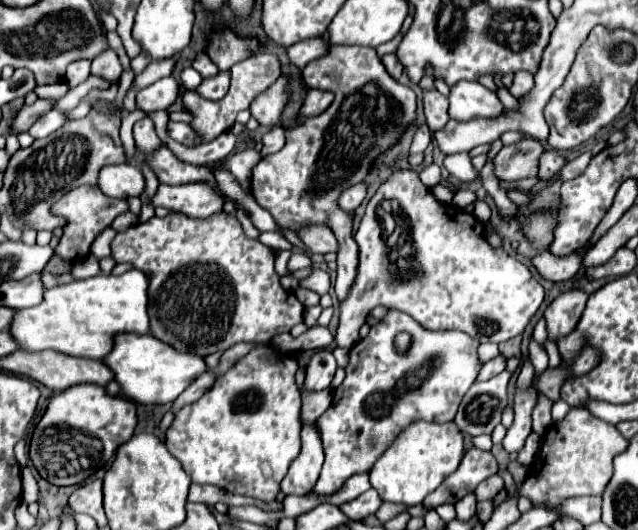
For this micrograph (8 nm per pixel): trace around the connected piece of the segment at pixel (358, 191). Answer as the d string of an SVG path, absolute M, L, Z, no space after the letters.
M364 182L354 184L354 186L348 188L348 190L344 192L344 196L340 198L340 206L342 206L344 210L356 210L356 208L362 204L362 200L366 198L366 190L368 190L368 186L366 186Z

